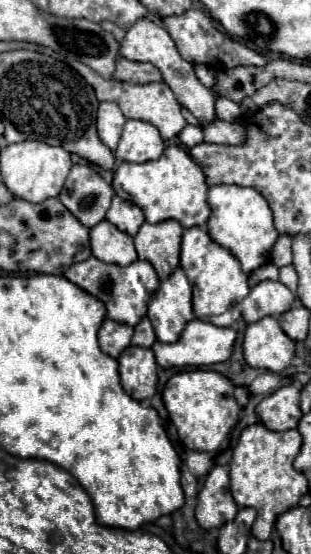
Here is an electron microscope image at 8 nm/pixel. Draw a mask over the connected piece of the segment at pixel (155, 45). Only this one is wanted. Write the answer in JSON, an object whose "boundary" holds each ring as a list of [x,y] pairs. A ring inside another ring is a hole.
{"boundary":[[[143,17],[143,19],[139,19],[139,21],[127,31],[125,39],[121,41],[121,55],[123,55],[125,59],[131,59],[131,61],[147,61],[147,63],[153,63],[153,65],[161,71],[165,83],[167,83],[167,85],[171,87],[171,91],[175,93],[177,101],[179,101],[183,107],[187,107],[201,123],[211,125],[211,123],[217,119],[217,115],[215,115],[215,95],[213,95],[213,91],[209,91],[207,87],[203,87],[203,85],[199,83],[199,79],[197,79],[195,73],[193,73],[193,65],[187,63],[187,61],[179,55],[179,51],[177,51],[173,39],[171,39],[169,33],[163,29],[163,25],[159,25],[159,21],[157,21],[155,17]]]}

